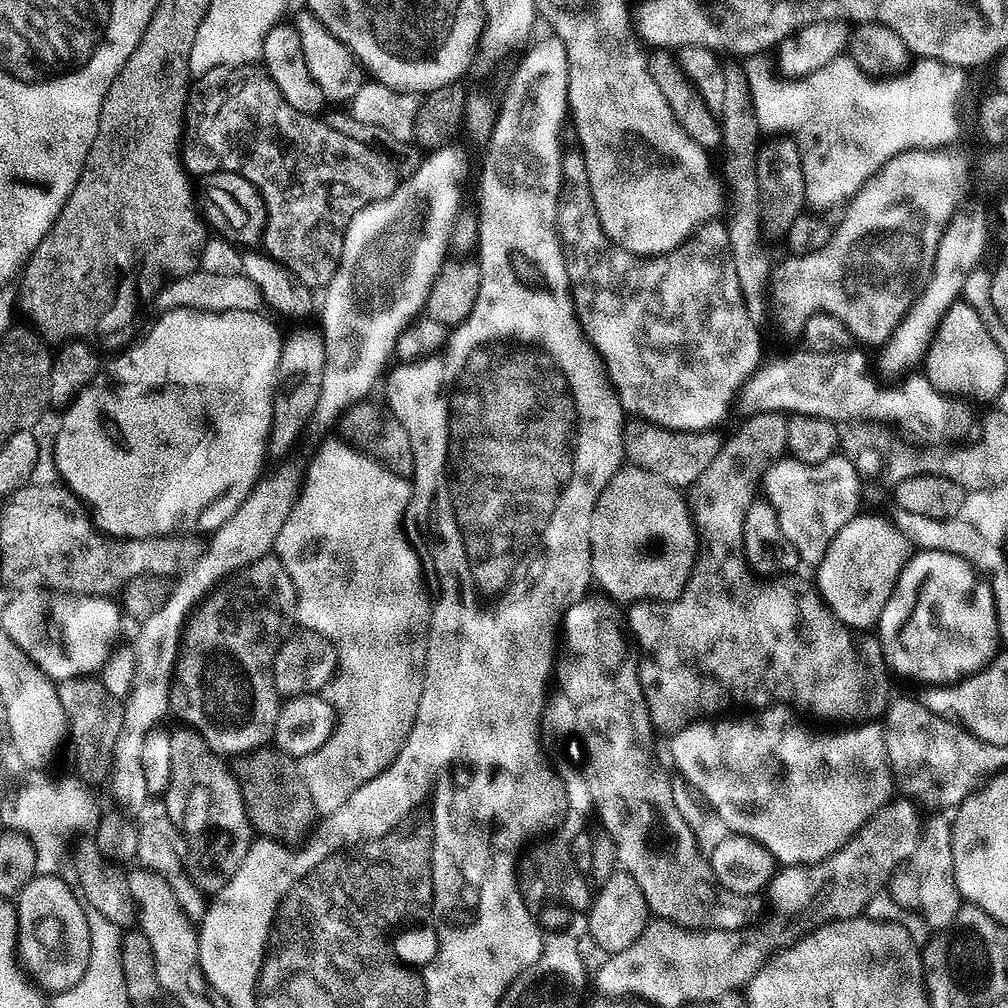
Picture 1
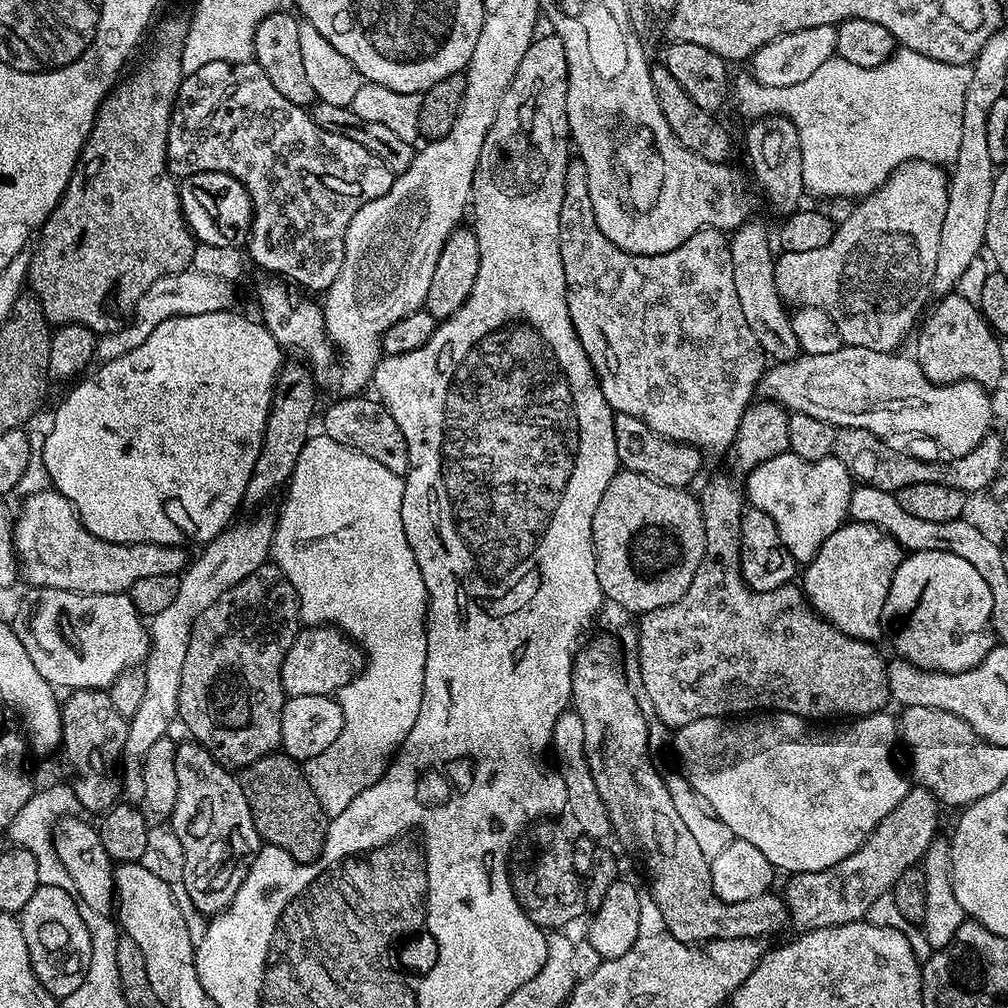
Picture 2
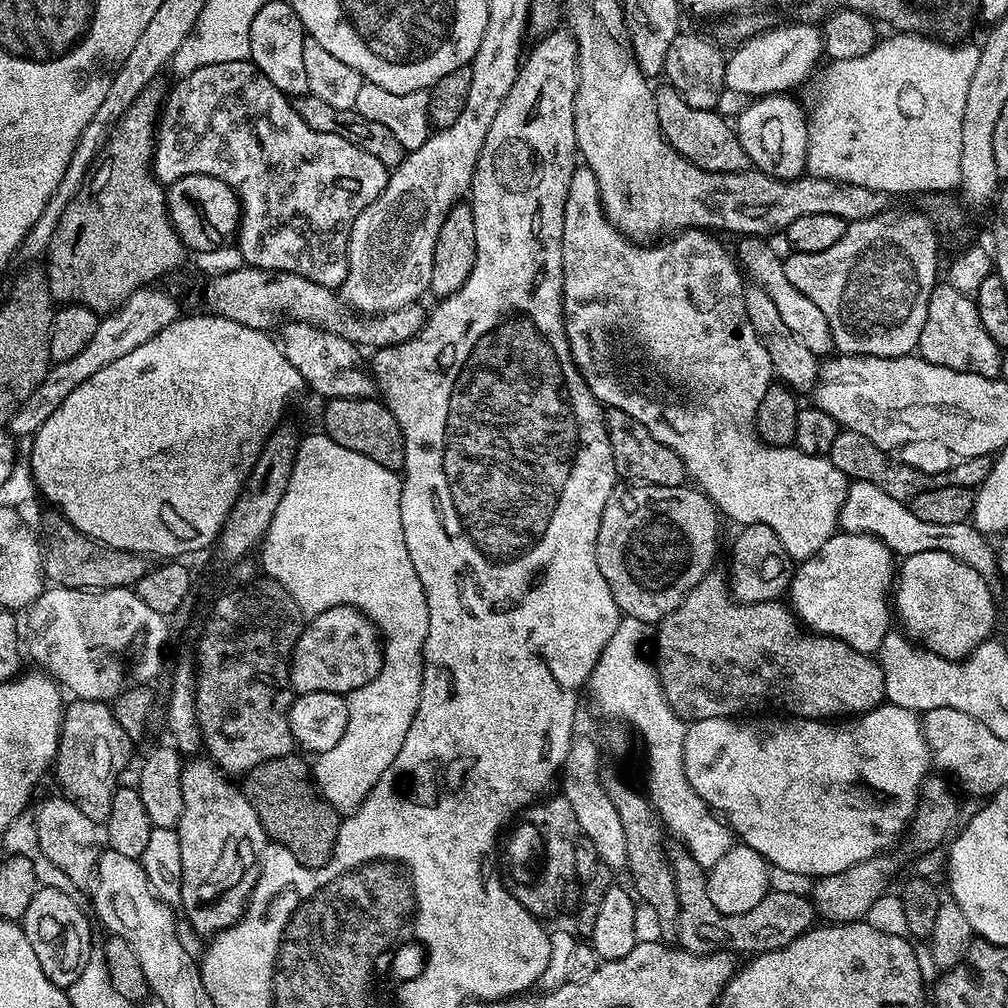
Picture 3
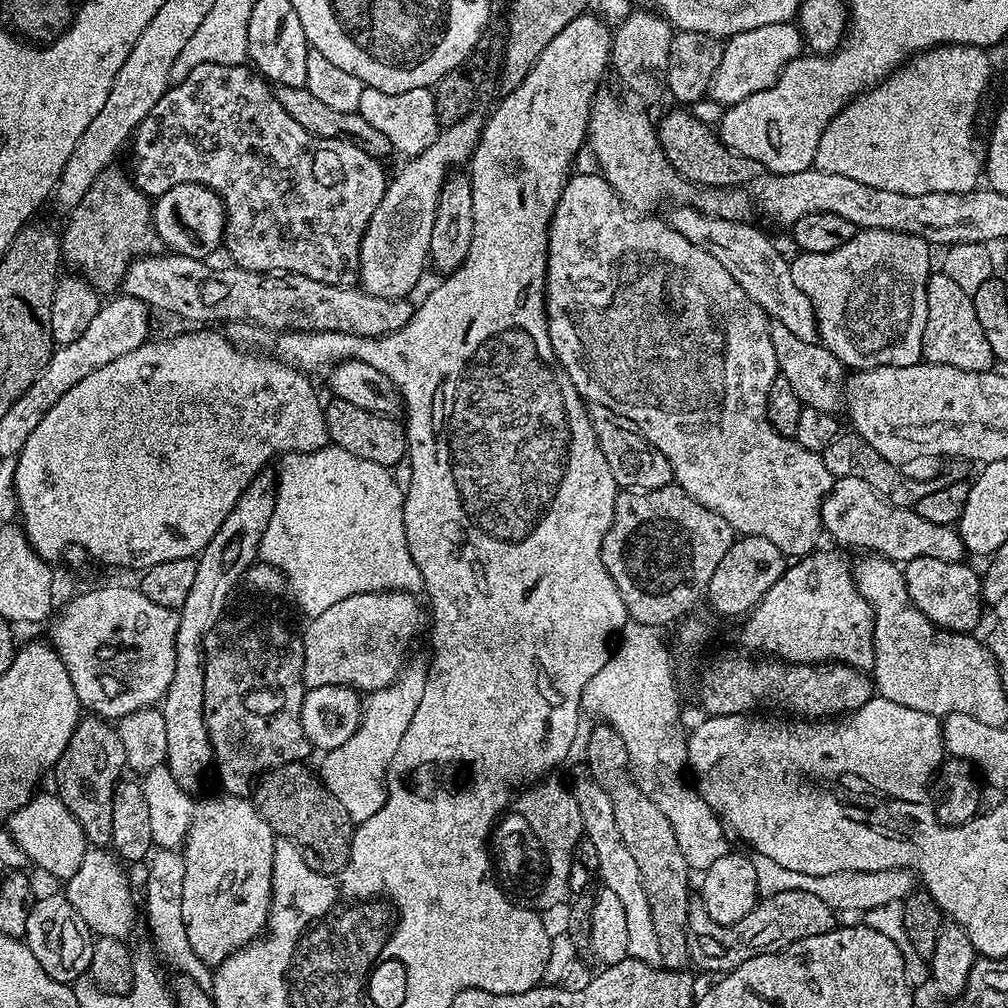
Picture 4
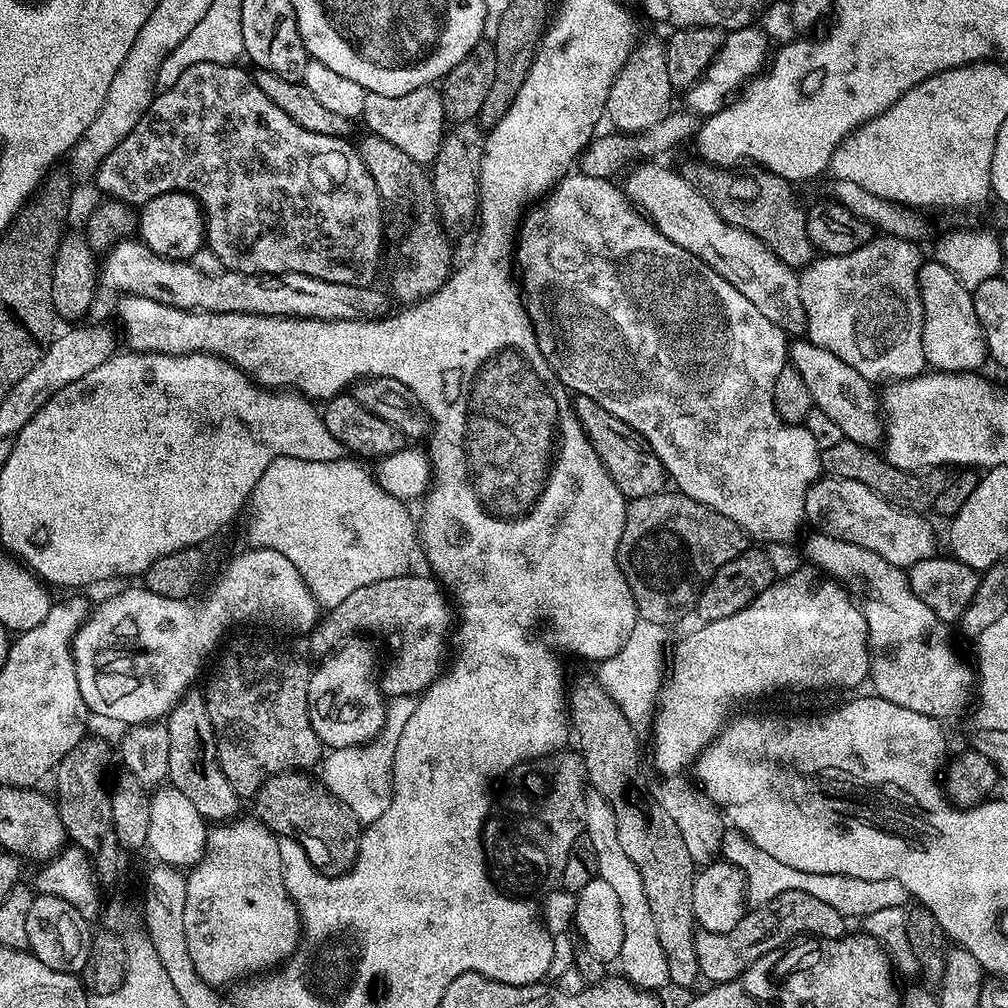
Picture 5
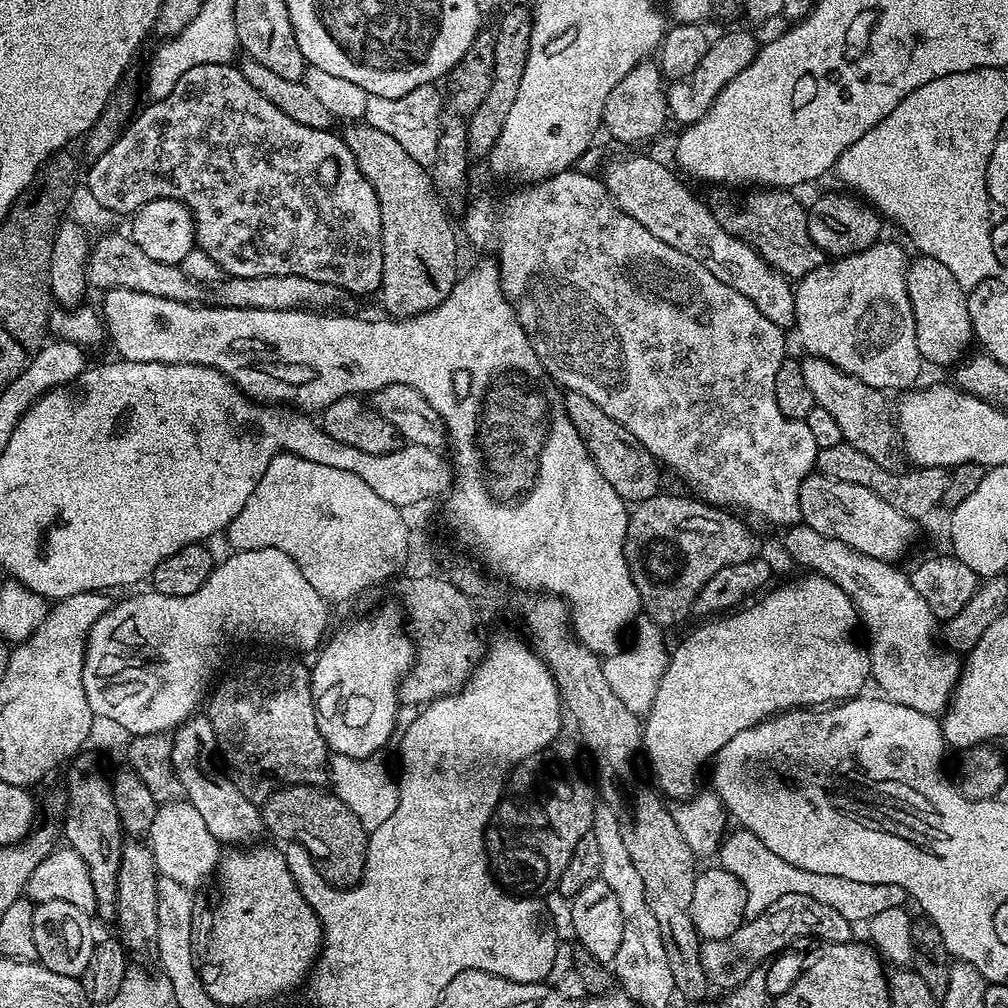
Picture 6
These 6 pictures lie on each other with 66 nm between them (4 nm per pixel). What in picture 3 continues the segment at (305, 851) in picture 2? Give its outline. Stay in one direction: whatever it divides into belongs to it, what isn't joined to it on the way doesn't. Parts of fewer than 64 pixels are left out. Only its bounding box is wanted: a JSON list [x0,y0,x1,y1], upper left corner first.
[242,754,342,868]

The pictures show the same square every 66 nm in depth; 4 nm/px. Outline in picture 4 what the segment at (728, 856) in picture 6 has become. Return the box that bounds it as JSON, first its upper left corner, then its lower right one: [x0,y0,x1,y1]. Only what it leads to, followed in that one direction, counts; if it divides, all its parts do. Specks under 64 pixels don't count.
[752,854,918,914]

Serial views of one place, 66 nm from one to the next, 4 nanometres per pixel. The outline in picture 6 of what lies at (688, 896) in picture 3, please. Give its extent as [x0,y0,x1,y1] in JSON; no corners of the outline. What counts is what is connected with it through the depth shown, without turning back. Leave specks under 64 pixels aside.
[700,894,853,990]

